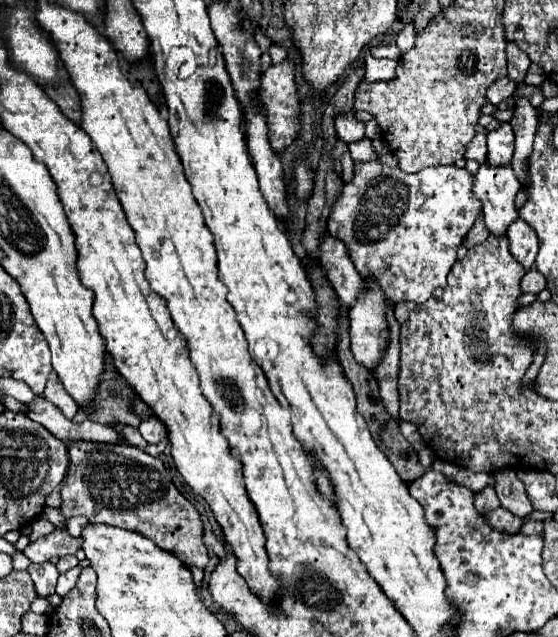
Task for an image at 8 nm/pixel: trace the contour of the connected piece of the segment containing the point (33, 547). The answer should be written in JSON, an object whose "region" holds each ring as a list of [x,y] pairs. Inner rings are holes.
{"region":[[[54,531],[46,537],[40,537],[36,541],[30,541],[28,547],[24,549],[24,555],[32,561],[32,563],[44,563],[50,561],[50,557],[58,555],[74,555],[78,549],[82,547],[82,539],[74,539],[70,537],[66,531]]]}

